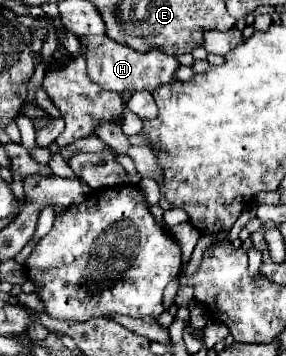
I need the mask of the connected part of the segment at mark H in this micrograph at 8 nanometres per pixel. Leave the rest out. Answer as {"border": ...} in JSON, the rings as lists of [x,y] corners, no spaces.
{"border":[[[84,37],[84,45],[88,47],[88,71],[90,79],[98,83],[102,89],[110,89],[116,93],[136,93],[136,91],[154,91],[156,87],[176,81],[176,71],[180,63],[174,55],[166,55],[160,49],[150,49],[146,53],[134,51],[128,45],[120,45],[110,37]]]}

